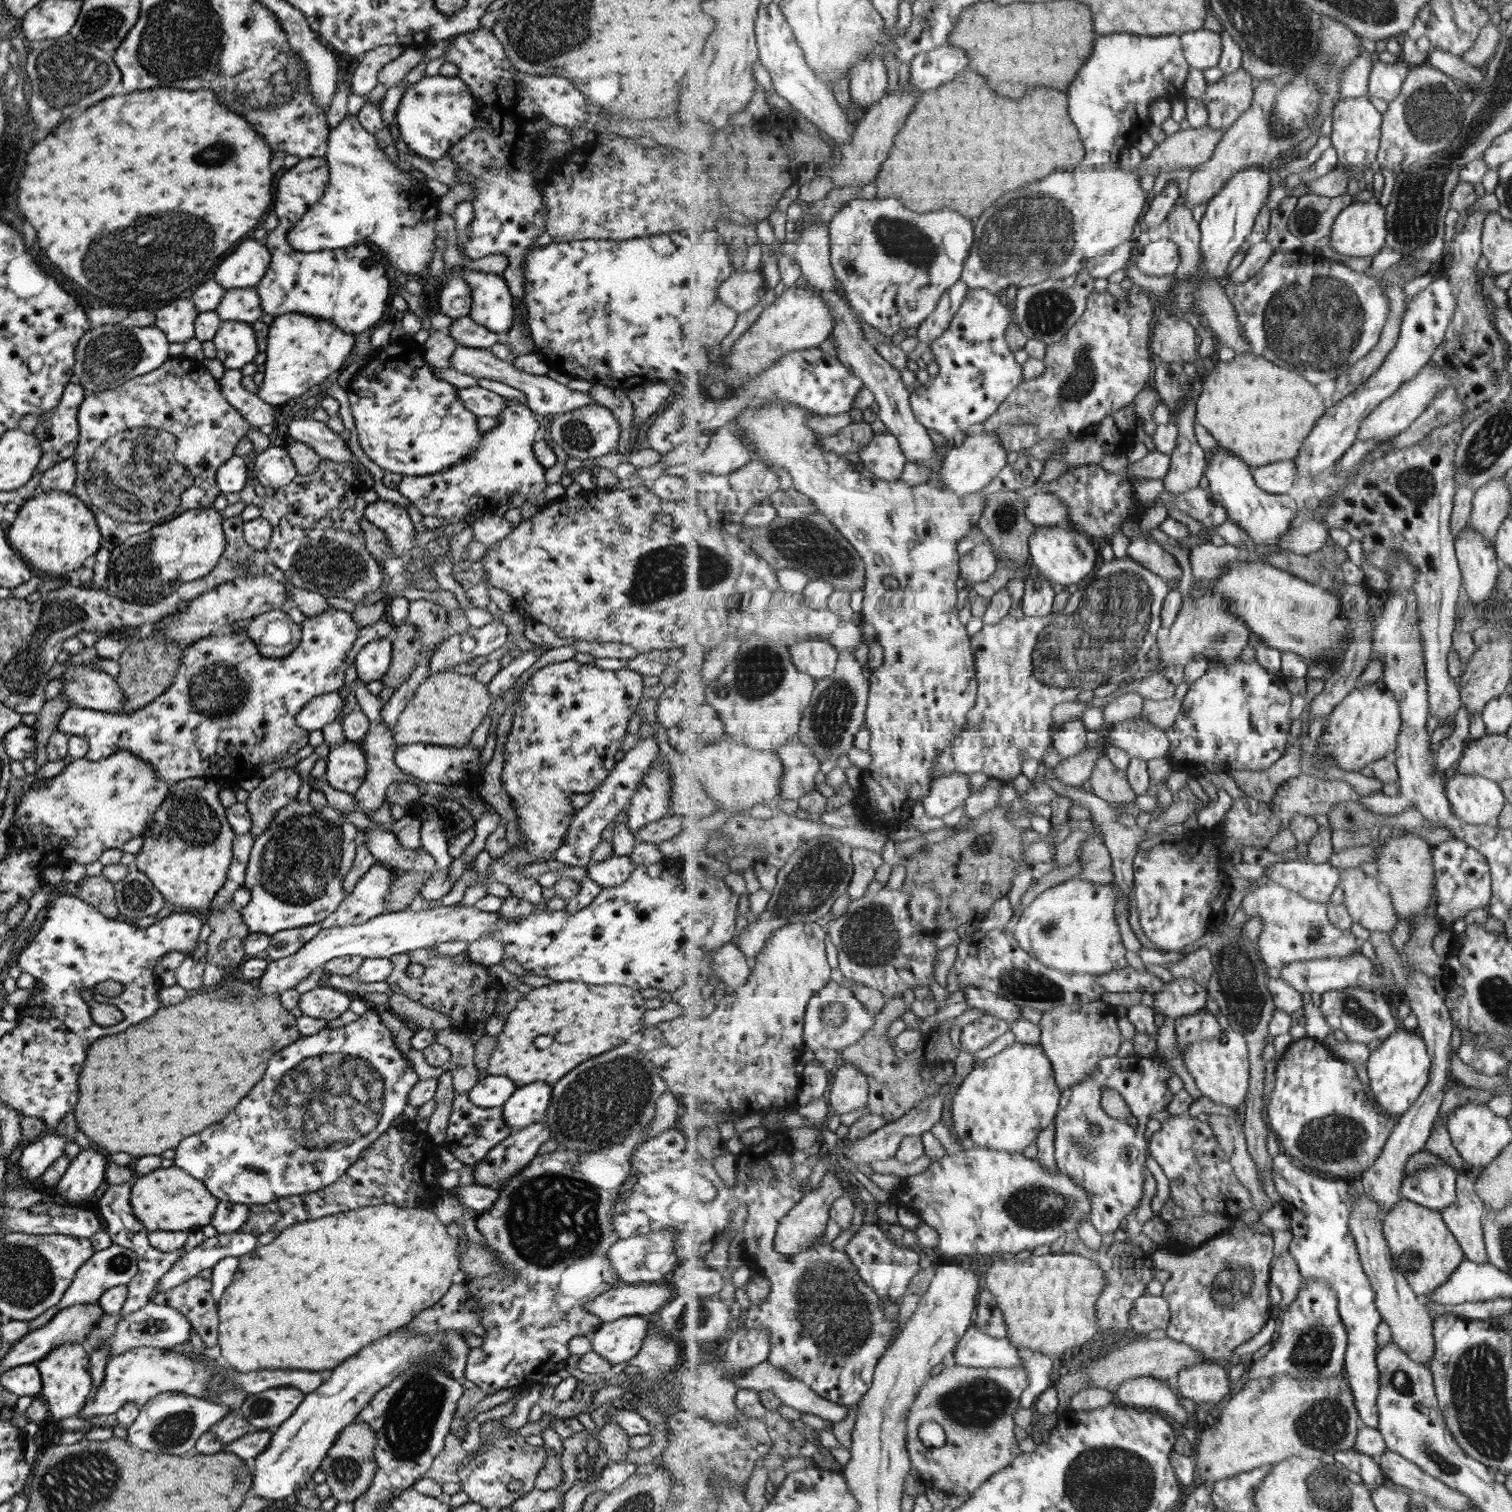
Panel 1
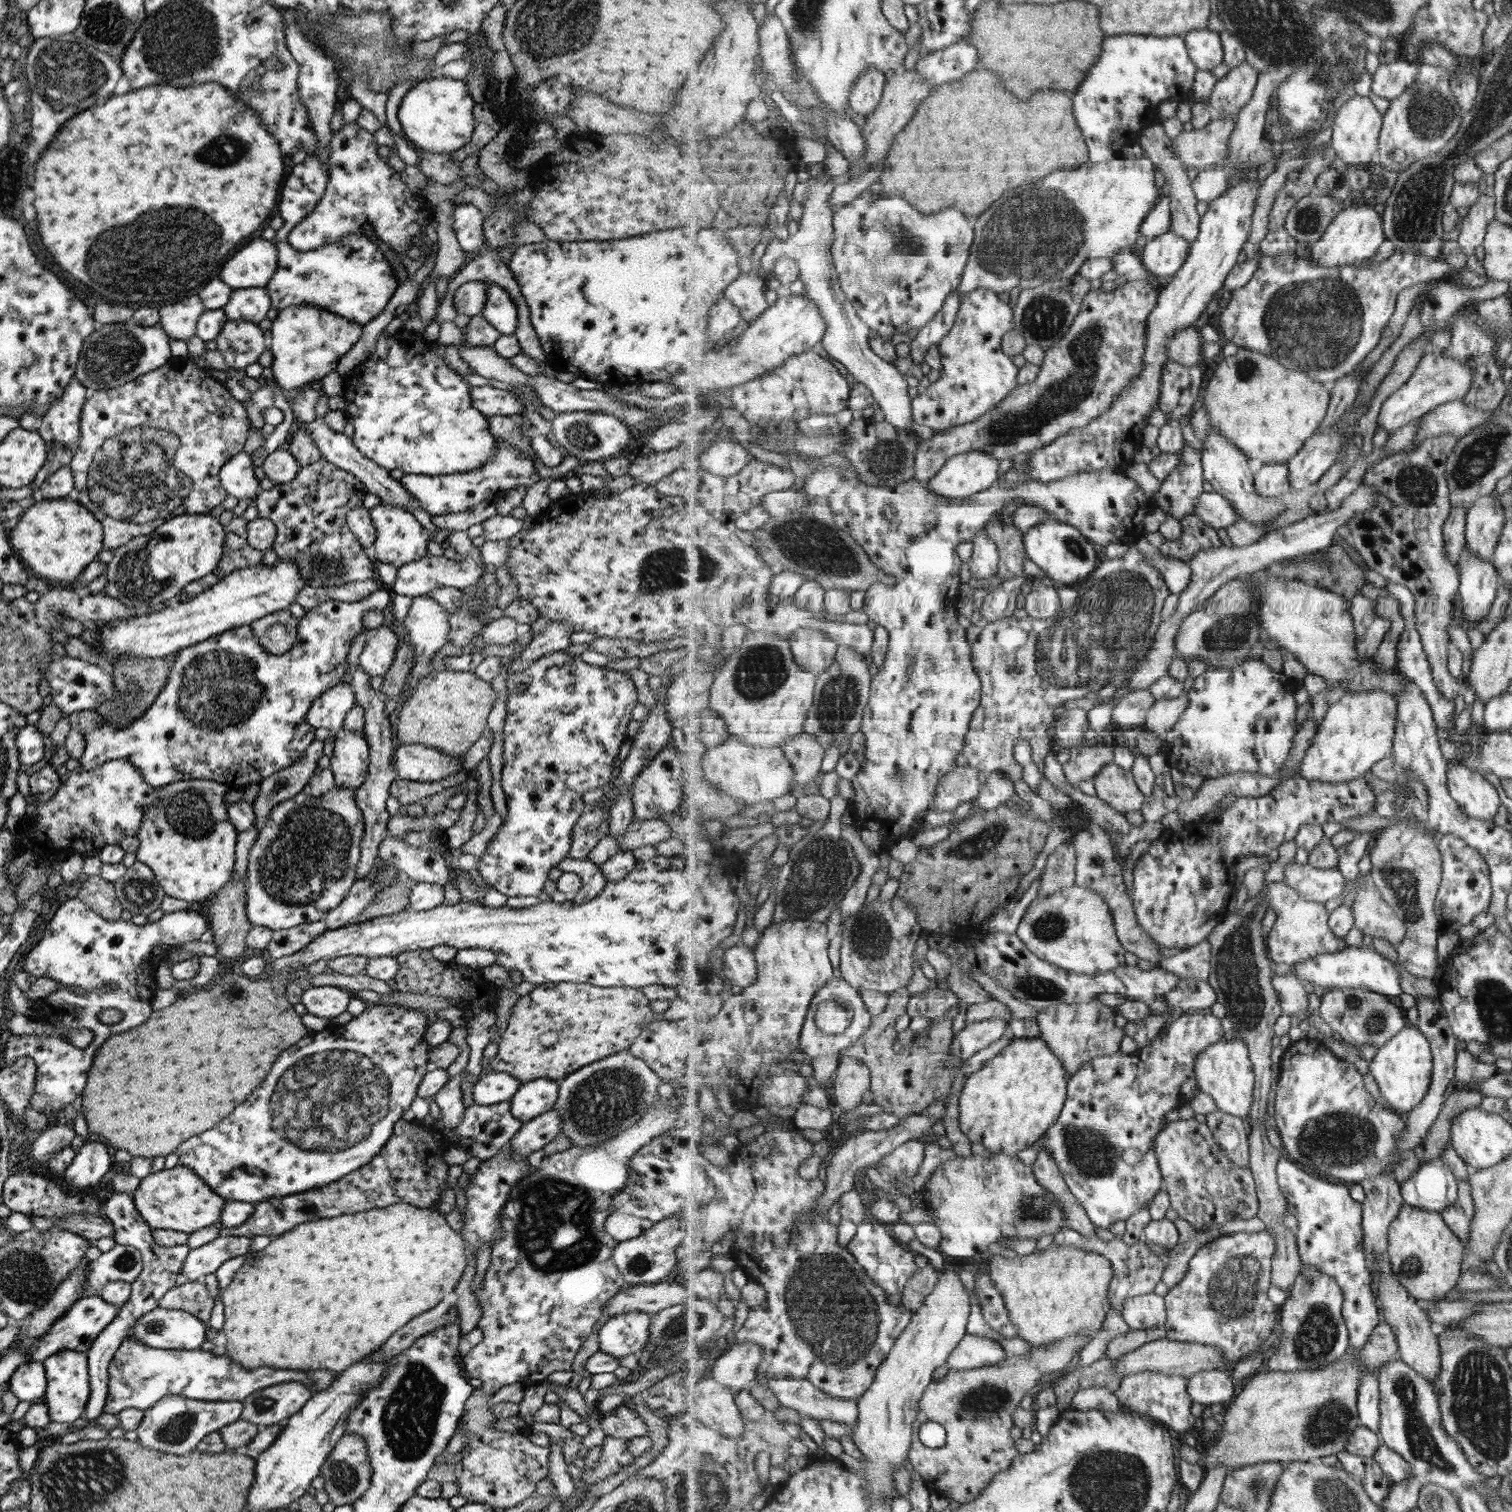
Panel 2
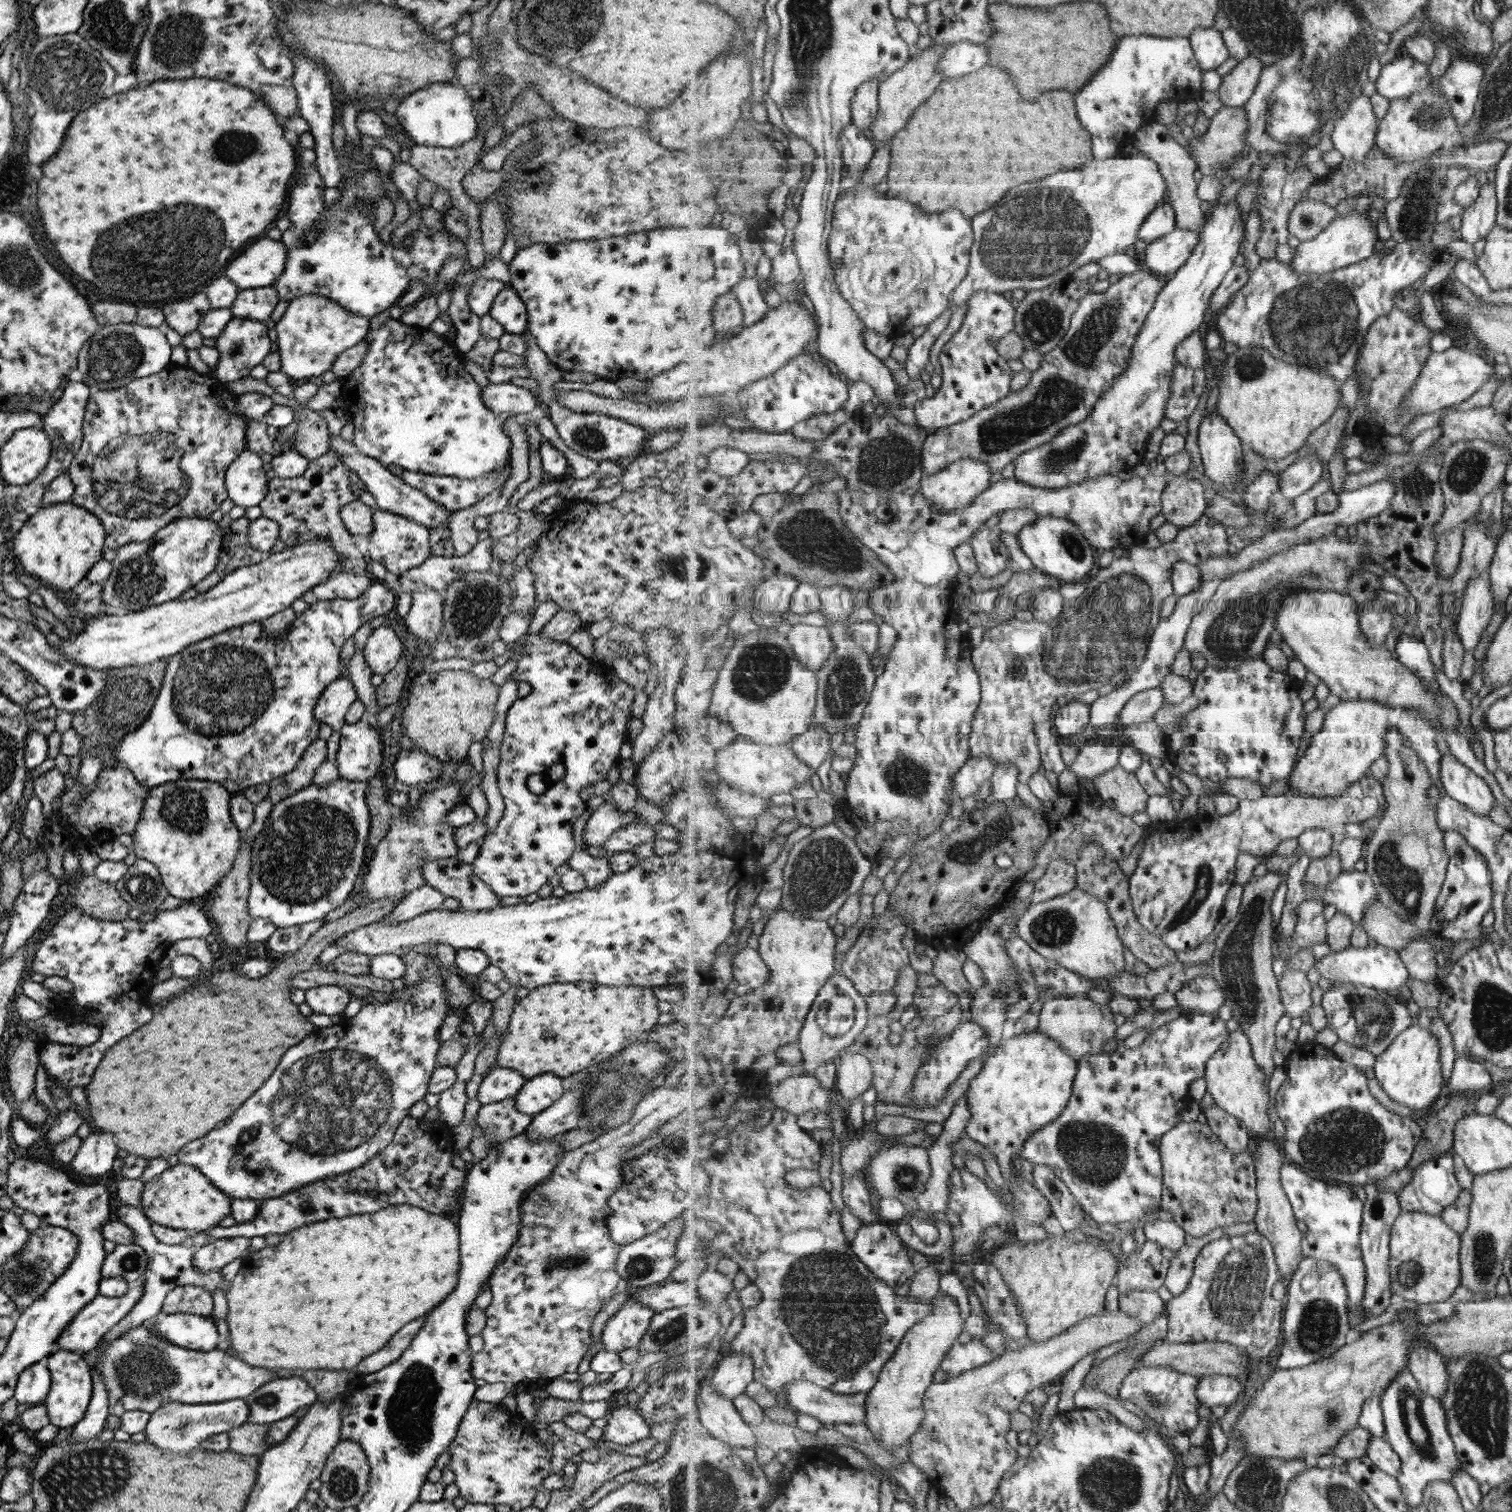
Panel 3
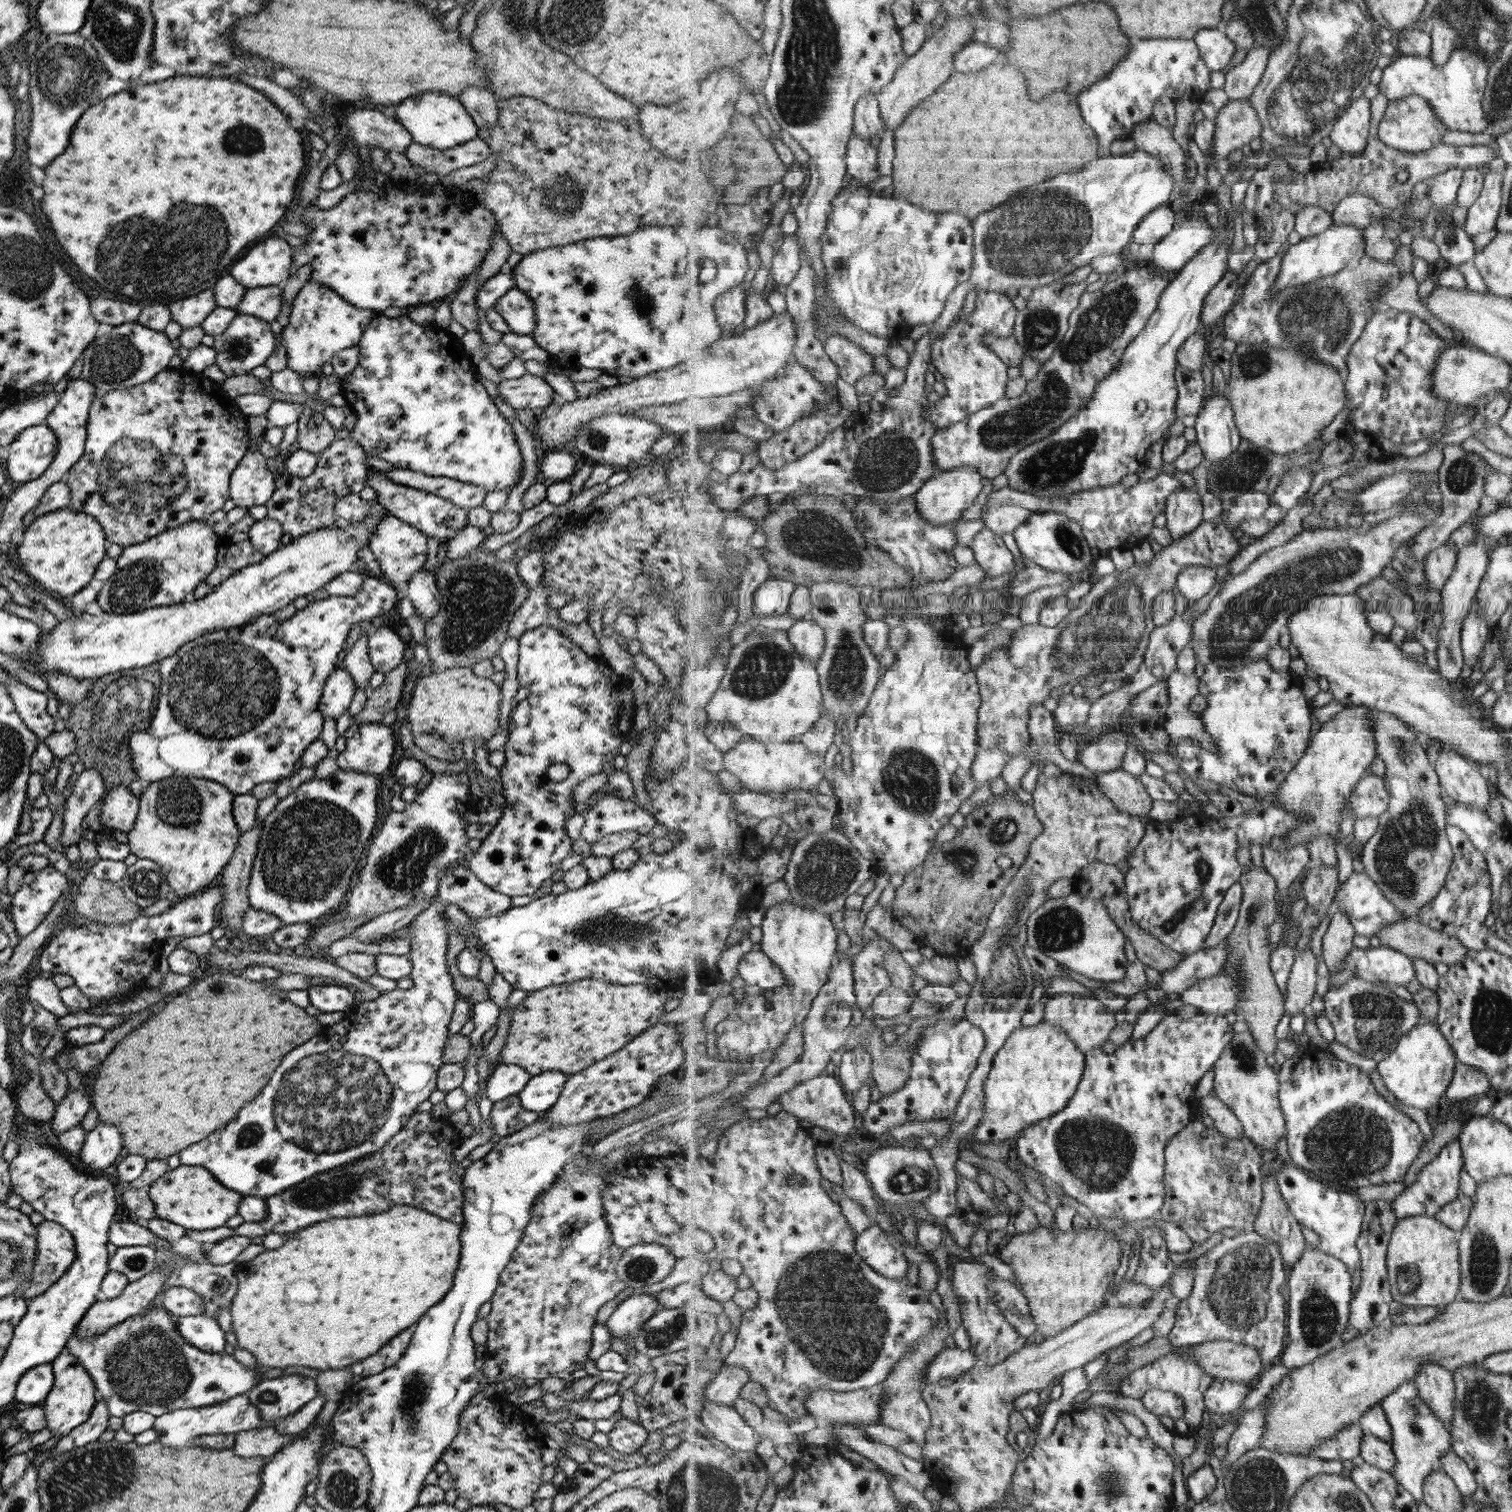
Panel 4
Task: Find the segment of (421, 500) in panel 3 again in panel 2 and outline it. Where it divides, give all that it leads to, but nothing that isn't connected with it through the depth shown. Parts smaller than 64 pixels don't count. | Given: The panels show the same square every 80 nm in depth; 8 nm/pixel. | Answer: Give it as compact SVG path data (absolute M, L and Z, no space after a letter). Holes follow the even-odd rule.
M313 419L311 422L305 423L304 428L306 428L306 432L310 434L313 444L319 449L321 459L335 464L335 467L349 474L351 479L356 479L358 482L361 482L366 493L379 498L379 504L385 504L385 506L391 506L391 508L399 508L399 510L403 510L403 512L410 512L411 509L423 510L419 507L419 502L403 489L400 481L393 480L390 477L389 471L381 469L379 464L373 463L373 461L359 453L349 437L343 435L343 433L333 432L322 419Z

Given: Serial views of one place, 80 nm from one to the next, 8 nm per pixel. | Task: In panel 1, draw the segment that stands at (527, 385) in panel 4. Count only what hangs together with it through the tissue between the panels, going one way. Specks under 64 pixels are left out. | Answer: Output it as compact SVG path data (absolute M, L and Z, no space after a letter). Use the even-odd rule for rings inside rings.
M477 385L458 388L456 394L458 401L476 417L495 416L504 407L503 397Z

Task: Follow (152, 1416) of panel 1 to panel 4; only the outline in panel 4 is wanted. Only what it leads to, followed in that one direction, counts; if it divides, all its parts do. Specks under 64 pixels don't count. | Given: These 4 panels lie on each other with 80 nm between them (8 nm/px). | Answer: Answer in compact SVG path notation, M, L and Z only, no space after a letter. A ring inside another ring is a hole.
M245 1393L235 1396L219 1404L211 1404L201 1408L193 1408L191 1410L173 1410L173 1412L165 1412L161 1416L155 1417L152 1429L157 1435L157 1440L169 1448L185 1448L192 1444L193 1439L203 1435L234 1435L237 1432L245 1430L253 1430L253 1428L263 1428L263 1426L275 1426L273 1421L263 1421L259 1417L259 1412L249 1403Z

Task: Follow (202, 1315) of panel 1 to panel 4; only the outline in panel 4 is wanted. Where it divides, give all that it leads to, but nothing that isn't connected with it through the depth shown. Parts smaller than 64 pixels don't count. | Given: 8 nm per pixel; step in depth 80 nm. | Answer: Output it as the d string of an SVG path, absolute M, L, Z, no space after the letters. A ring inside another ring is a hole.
M175 1286L163 1289L160 1304L173 1317L201 1315L204 1308L199 1295L191 1289Z

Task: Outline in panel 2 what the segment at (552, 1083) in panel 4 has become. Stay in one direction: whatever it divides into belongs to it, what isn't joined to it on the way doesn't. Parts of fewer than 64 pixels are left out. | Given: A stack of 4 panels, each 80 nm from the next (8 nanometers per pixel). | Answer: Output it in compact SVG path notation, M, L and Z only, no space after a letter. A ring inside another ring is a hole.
M537 1078L519 1085L509 1101L509 1112L520 1122L527 1122L552 1108L557 1096L555 1080Z

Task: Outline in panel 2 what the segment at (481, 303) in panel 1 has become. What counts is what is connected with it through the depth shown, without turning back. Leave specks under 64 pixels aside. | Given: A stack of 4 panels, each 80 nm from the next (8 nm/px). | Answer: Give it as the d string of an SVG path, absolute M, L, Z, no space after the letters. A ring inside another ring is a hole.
M487 281L484 288L483 306L480 315L501 335L513 334L517 311L508 292L493 281Z

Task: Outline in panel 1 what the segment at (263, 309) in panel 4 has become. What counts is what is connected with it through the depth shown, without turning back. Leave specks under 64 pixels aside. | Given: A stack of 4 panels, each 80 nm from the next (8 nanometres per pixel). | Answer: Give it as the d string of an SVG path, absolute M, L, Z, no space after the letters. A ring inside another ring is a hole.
M254 287L225 289L214 311L219 320L237 320L245 323L255 322L263 314L260 298Z

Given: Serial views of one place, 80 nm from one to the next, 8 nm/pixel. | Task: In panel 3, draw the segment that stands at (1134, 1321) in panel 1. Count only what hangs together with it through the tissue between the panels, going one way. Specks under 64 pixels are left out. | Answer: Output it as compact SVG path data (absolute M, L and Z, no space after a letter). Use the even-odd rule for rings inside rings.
M1136 1290L1131 1294L1120 1295L1120 1310L1136 1313L1138 1320L1146 1324L1159 1318L1167 1304L1157 1291Z

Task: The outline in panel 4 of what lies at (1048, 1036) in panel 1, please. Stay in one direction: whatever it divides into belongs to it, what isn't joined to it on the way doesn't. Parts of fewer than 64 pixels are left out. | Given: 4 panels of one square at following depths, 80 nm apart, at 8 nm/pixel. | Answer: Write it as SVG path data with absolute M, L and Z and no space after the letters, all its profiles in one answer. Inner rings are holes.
M1060 994L1051 996L1046 1004L1047 1008L1045 1008L1043 1021L1062 1026L1070 1038L1076 1041L1078 1049L1084 1052L1102 1047L1109 1040L1111 1032L1114 1031L1113 1028L1118 1026L1115 1013L1111 1012L1101 1000L1096 1000L1095 997L1087 998L1075 994Z

